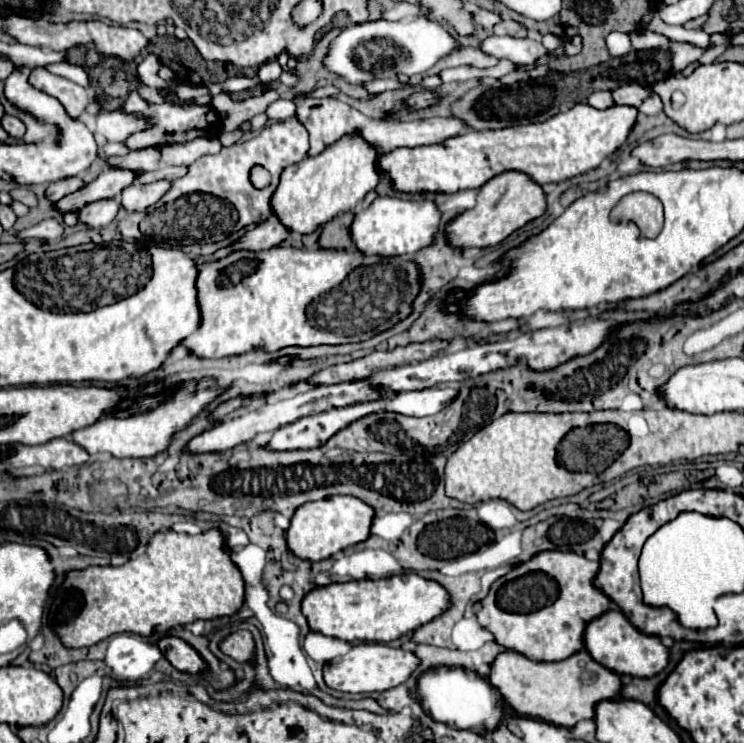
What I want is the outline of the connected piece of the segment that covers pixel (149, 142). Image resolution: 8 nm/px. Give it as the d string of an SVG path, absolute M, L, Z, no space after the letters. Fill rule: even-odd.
M131 90L127 100L121 106L121 112L125 114L133 114L145 120L151 120L153 126L133 132L127 140L125 146L129 150L141 150L141 148L149 148L149 146L165 146L165 144L183 144L195 138L215 138L221 130L221 118L217 114L217 110L213 110L211 106L203 106L197 104L195 100L181 100L179 96L175 96L169 90L159 90L159 96L163 98L161 104L153 104L147 102L145 98L141 98L139 90ZM189 104L189 106L187 106Z

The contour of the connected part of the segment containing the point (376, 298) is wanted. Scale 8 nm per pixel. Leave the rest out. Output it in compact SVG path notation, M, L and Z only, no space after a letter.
M275 246L269 250L261 250L261 252L235 252L219 262L209 262L205 264L195 280L195 288L197 288L197 304L199 304L199 312L201 312L201 326L187 336L185 340L181 340L179 344L185 346L193 356L197 358L223 358L223 356L233 356L233 354L243 354L249 352L253 348L263 348L265 352L275 352L281 350L285 346L313 346L313 344L347 344L347 342L361 342L367 340L375 334L379 334L381 330L391 328L395 322L403 320L405 316L411 314L411 304L415 300L415 296L419 294L421 288L421 276L419 276L419 266L409 258L409 256L363 256L359 254L359 250L353 252L343 252L343 250L297 250L297 248L283 248L283 246Z

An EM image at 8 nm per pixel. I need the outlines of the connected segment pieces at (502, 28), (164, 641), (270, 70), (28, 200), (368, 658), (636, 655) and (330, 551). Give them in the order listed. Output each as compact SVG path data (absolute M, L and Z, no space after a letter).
M501 20L499 24L495 24L495 34L499 34L499 36L513 36L513 38L525 38L527 36L527 30L525 30L525 26L521 26L519 22L515 22L515 20Z
M165 636L159 640L159 650L165 654L165 658L181 672L197 674L207 670L205 660L199 656L195 648L191 648L185 640L175 636Z
M265 62L259 72L257 72L257 78L267 84L267 82L273 82L273 80L279 80L281 76L281 66L277 62Z
M19 186L19 188L13 188L13 190L9 192L9 196L11 196L13 200L19 200L19 202L23 202L25 206L35 206L35 204L37 204L37 200L35 200L35 194L33 194L31 190L23 188L23 186Z
M365 642L365 644L353 644L353 648L347 654L341 654L341 656L335 656L333 660L329 660L323 666L323 678L325 678L325 684L333 690L369 694L383 692L383 690L403 684L417 666L419 666L419 658L415 658L413 652L405 652L401 648L391 648L391 646L379 644L379 642Z
M607 610L605 614L593 618L583 632L583 644L589 656L609 668L615 674L629 674L635 678L649 678L667 666L669 654L657 636L643 634L631 626L631 622L619 610Z
M331 496L317 502L305 502L295 510L291 518L291 524L285 536L287 546L297 558L319 562L345 550L347 546L367 540L371 520L373 520L371 506L367 506L363 500L355 496Z

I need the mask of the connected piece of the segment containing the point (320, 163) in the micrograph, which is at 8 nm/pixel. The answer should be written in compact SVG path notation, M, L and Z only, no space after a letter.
M357 134L341 138L319 156L303 158L281 172L279 186L271 196L271 210L289 232L315 232L337 214L353 212L363 196L373 190L379 180L383 180L383 174L375 170L379 154L381 152L375 150L375 146L367 146L367 142L363 142Z

